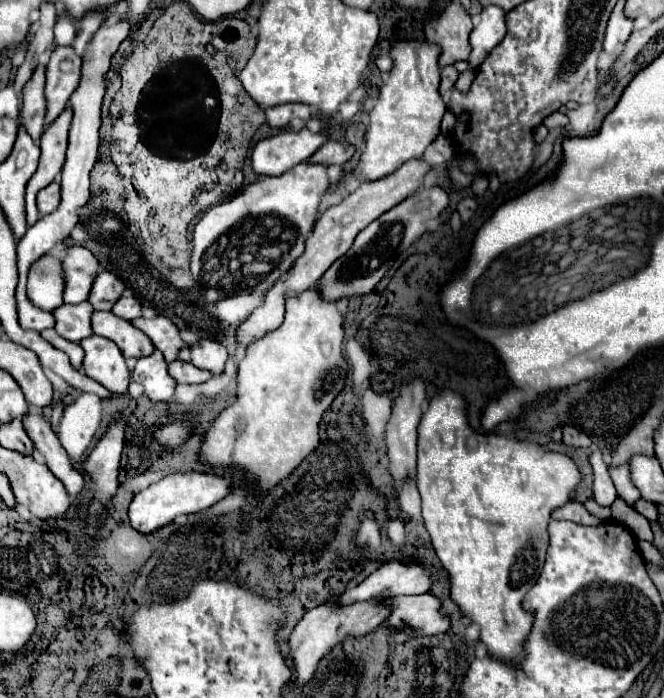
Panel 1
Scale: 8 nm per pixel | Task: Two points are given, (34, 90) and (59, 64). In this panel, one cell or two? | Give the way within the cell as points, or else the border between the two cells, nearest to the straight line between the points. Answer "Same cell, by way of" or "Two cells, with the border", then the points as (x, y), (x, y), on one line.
Two cells, with the border (46, 128), (46, 97), (44, 96), (44, 88), (46, 83), (45, 73), (47, 60)

